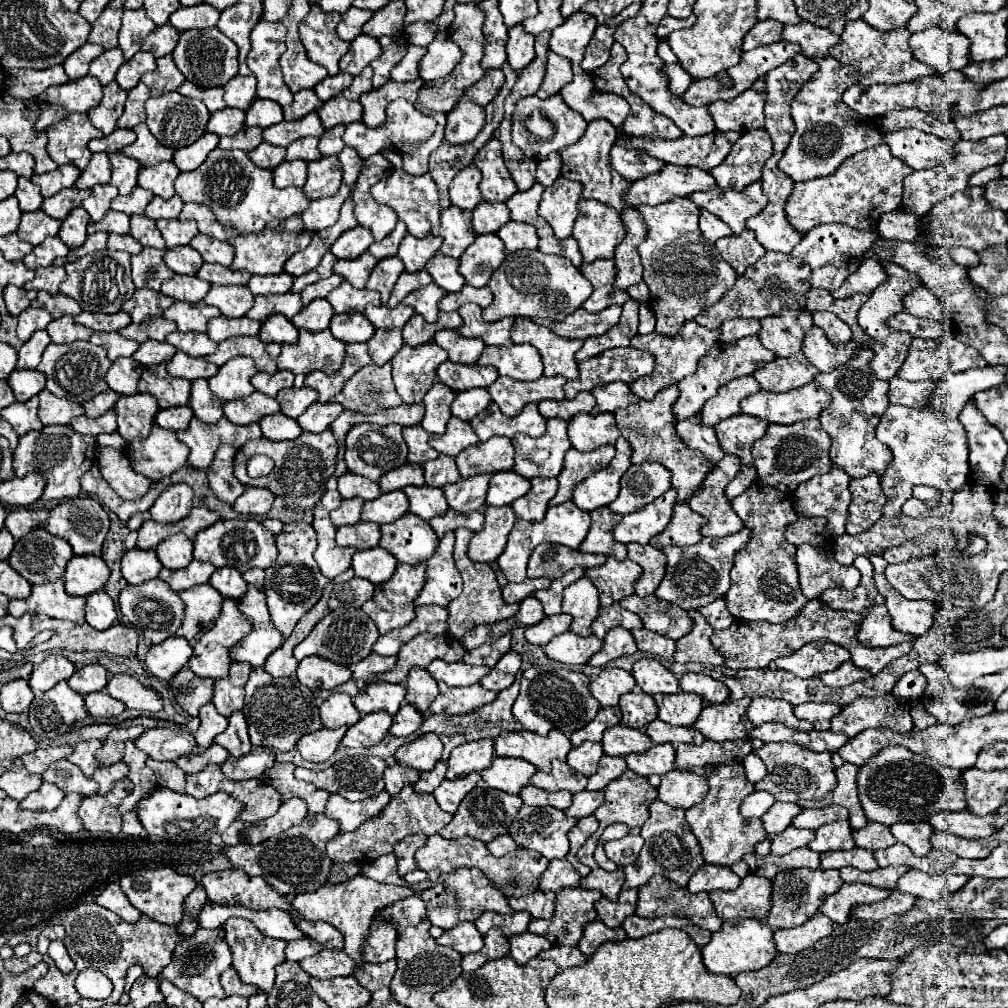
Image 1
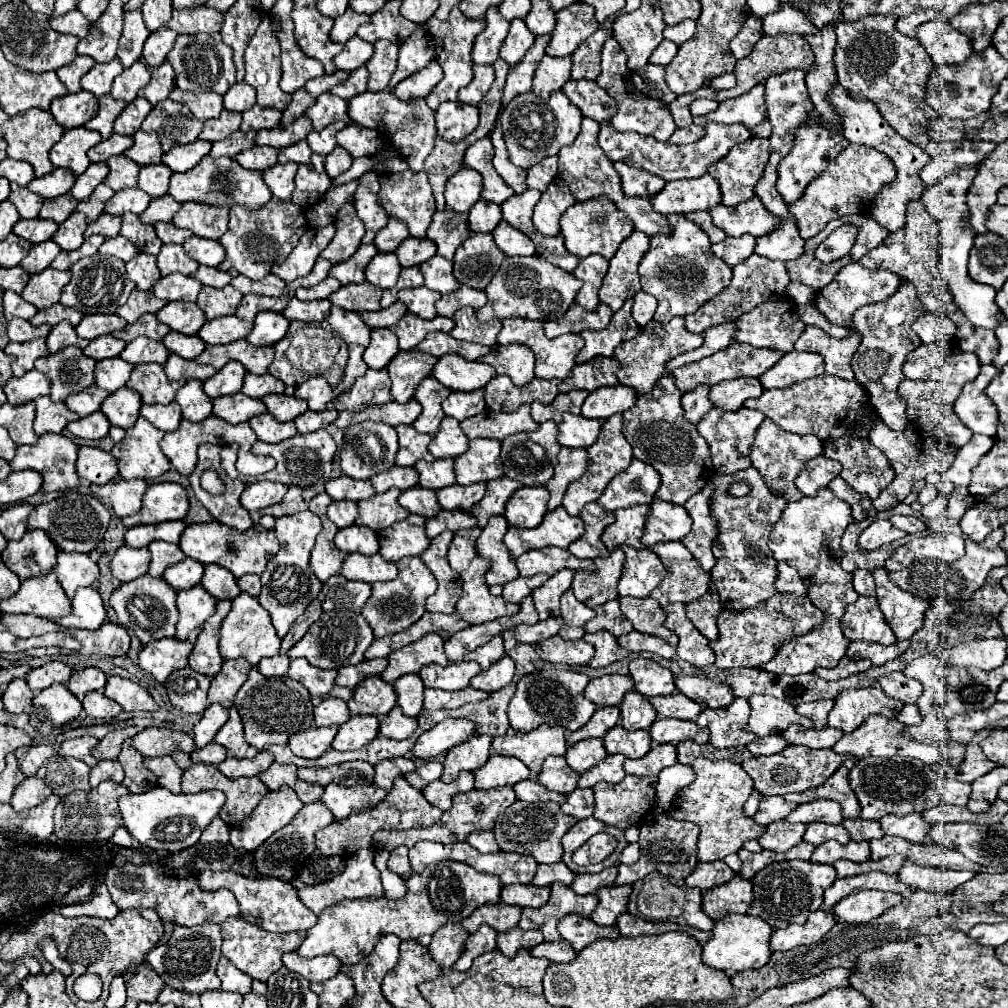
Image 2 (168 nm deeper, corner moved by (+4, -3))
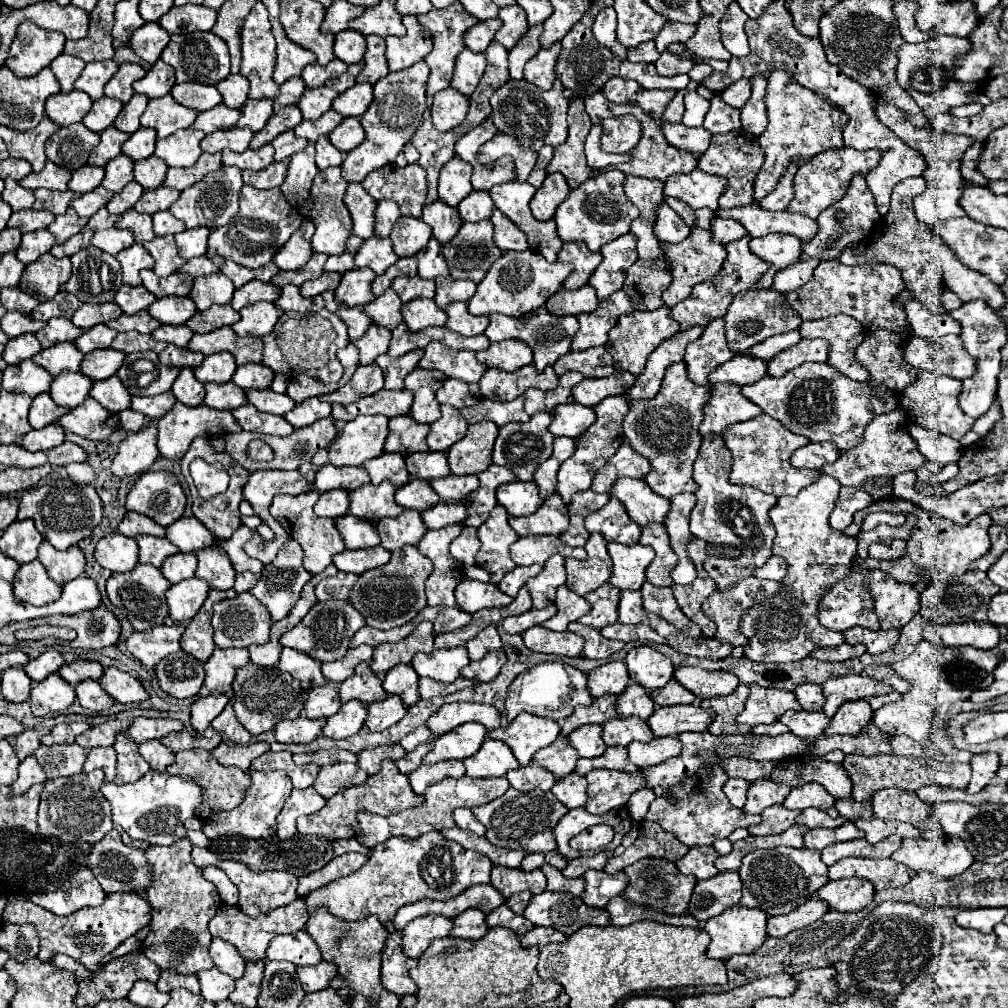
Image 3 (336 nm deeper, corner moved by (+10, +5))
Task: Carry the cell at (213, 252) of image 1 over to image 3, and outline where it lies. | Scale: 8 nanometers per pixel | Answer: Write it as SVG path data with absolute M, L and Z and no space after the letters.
M193 228L193 230L175 234L179 256L183 256L187 260L205 256L207 254L207 236L209 236L209 228Z

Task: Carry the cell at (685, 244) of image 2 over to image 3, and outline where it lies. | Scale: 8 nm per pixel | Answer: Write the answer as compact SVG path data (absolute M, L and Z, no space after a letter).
M691 228L691 234L683 242L677 242L677 244L665 242L665 244L661 244L661 250L663 250L665 262L667 262L667 270L669 270L671 278L673 278L669 288L663 292L663 302L669 308L683 302L685 298L689 298L693 286L715 278L717 272L721 270L723 262L725 262L725 256L727 256L725 246L713 244L711 242L711 232L703 230L703 228Z

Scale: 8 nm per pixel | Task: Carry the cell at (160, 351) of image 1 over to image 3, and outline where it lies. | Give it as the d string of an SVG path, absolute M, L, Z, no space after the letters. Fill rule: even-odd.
M125 332L125 334L117 334L113 344L115 350L121 350L125 354L131 352L145 352L145 350L153 350L153 352L161 352L167 344L165 342L155 342L149 334L137 334L137 332ZM133 348L145 348L145 350L133 350Z

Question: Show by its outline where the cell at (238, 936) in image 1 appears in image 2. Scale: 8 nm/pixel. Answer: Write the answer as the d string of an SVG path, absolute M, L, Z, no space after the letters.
M235 918L235 920L225 920L221 924L221 936L223 936L221 954L225 958L229 958L241 972L249 974L255 980L267 982L267 978L283 966L281 964L281 954L299 948L299 944L303 942L303 936L307 936L307 932L273 934L273 932L267 932L267 930L255 926L255 924L247 924L241 918Z

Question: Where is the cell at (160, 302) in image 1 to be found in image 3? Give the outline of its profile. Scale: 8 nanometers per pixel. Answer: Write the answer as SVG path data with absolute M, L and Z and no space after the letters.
M123 284L119 288L119 292L115 294L115 302L125 314L137 314L141 310L147 310L155 300L157 298L143 286L127 286L127 284Z

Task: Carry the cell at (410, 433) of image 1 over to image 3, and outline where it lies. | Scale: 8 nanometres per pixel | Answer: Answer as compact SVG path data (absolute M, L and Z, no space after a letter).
M395 416L389 420L389 436L385 452L397 452L401 456L409 456L413 452L429 450L425 444L425 436L429 432L427 424L415 422L411 416Z

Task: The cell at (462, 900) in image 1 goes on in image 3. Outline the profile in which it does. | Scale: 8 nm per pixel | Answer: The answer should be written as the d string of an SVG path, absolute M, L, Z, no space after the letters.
M429 832L419 838L393 836L373 848L369 862L361 870L347 878L333 880L319 890L313 890L305 898L307 912L313 914L319 908L327 908L333 916L347 922L377 916L385 924L393 922L393 916L401 906L425 898L451 900L469 886L489 884L491 868L493 864L487 856L475 850L465 850L457 842L439 836L439 832Z

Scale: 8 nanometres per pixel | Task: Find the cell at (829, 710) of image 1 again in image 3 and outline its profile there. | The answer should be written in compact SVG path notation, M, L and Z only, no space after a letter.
M801 684L795 688L795 696L797 696L797 702L803 706L803 710L807 710L807 712L821 712L823 710L825 696L823 696L821 686Z

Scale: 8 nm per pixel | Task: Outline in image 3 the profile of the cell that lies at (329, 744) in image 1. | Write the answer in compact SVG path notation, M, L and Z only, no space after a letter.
M299 716L297 720L285 720L277 724L275 738L281 744L309 744L321 734L325 722L325 718L309 720L305 716Z

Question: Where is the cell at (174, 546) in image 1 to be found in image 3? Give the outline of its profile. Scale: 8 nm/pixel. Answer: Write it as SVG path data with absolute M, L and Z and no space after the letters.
M137 536L135 538L139 544L139 562L141 564L153 564L153 566L161 566L165 562L165 558L173 556L179 552L177 546L173 546L167 538L157 538L157 536Z

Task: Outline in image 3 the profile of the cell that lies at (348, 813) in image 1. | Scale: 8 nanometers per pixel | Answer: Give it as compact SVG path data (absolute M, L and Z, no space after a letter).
M333 764L329 768L321 768L319 770L319 776L313 782L313 788L323 798L329 800L339 790L365 784L367 778L369 778L369 774L365 770L361 770L357 764Z

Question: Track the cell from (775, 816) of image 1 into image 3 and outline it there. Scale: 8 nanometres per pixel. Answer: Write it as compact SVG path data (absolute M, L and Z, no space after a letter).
M759 780L753 782L747 792L747 802L743 806L749 814L761 814L765 808L773 804L783 804L783 800L789 796L791 788L785 784L777 784L773 780Z

